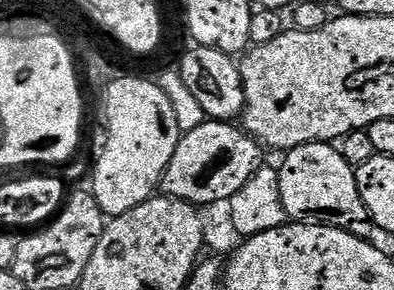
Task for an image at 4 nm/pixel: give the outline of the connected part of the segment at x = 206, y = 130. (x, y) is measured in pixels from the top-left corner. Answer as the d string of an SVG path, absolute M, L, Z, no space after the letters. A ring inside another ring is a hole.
M206 119L197 130L182 133L177 142L177 150L173 150L173 158L169 158L169 166L163 175L161 192L164 196L172 196L175 200L184 200L186 204L208 206L222 199L231 200L235 194L251 178L259 168L264 167L264 149L250 132L231 122Z

